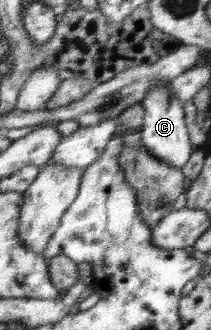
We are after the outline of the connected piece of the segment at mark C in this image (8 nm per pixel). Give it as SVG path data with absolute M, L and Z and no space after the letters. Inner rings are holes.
M169 83L151 87L141 101L144 115L143 125L140 129L140 141L153 157L159 157L161 161L171 165L173 169L181 169L189 161L193 147L191 147L189 133L185 127L183 103L177 97L171 97L171 93L167 93L167 84Z

